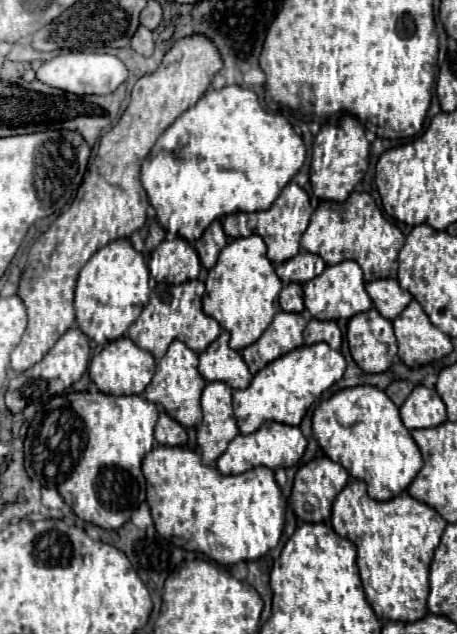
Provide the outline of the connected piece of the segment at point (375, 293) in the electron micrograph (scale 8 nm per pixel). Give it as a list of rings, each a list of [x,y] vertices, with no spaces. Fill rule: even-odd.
[[[376,280],[366,286],[368,296],[374,302],[374,308],[386,318],[394,320],[412,300],[410,292],[402,290],[396,280]]]

